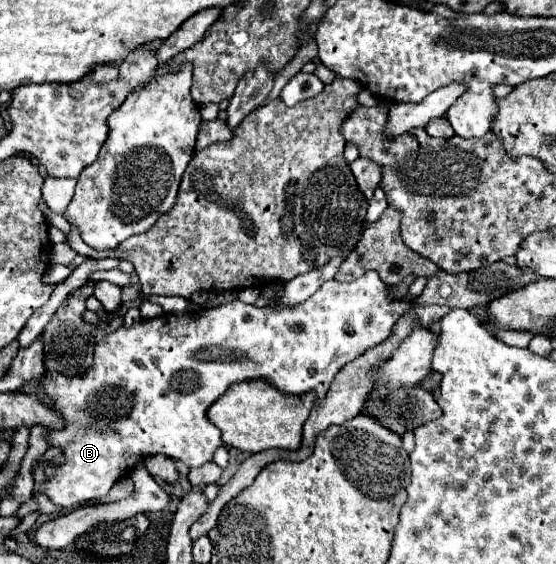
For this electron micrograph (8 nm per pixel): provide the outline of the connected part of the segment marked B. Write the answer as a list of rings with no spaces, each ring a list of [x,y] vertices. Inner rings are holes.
[[[367,271],[351,283],[331,279],[323,283],[311,299],[295,307],[255,307],[235,299],[205,311],[183,315],[165,313],[157,319],[145,319],[129,329],[121,327],[113,333],[105,333],[107,323],[103,321],[95,325],[95,363],[87,375],[73,379],[53,373],[43,375],[39,393],[45,393],[51,399],[51,407],[65,419],[65,429],[49,431],[49,445],[63,449],[65,463],[55,469],[55,475],[43,483],[41,491],[59,507],[103,497],[115,481],[125,477],[151,453],[167,453],[167,457],[187,467],[201,467],[213,459],[215,449],[221,445],[221,433],[209,423],[207,409],[233,383],[263,379],[285,393],[301,395],[305,391],[315,391],[317,397],[323,399],[337,371],[367,349],[385,341],[395,321],[405,315],[409,307],[409,303],[389,295],[389,289],[375,271]]]

